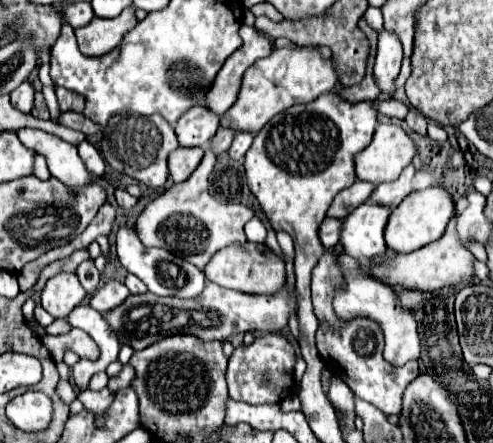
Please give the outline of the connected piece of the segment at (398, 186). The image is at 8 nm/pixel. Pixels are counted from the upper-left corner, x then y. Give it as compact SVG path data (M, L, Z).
M408 165L396 181L378 185L378 187L372 191L372 195L370 195L370 201L376 203L376 205L384 205L384 207L392 207L392 209L394 209L394 207L412 191L410 181L412 181L414 173L416 173L414 165Z

